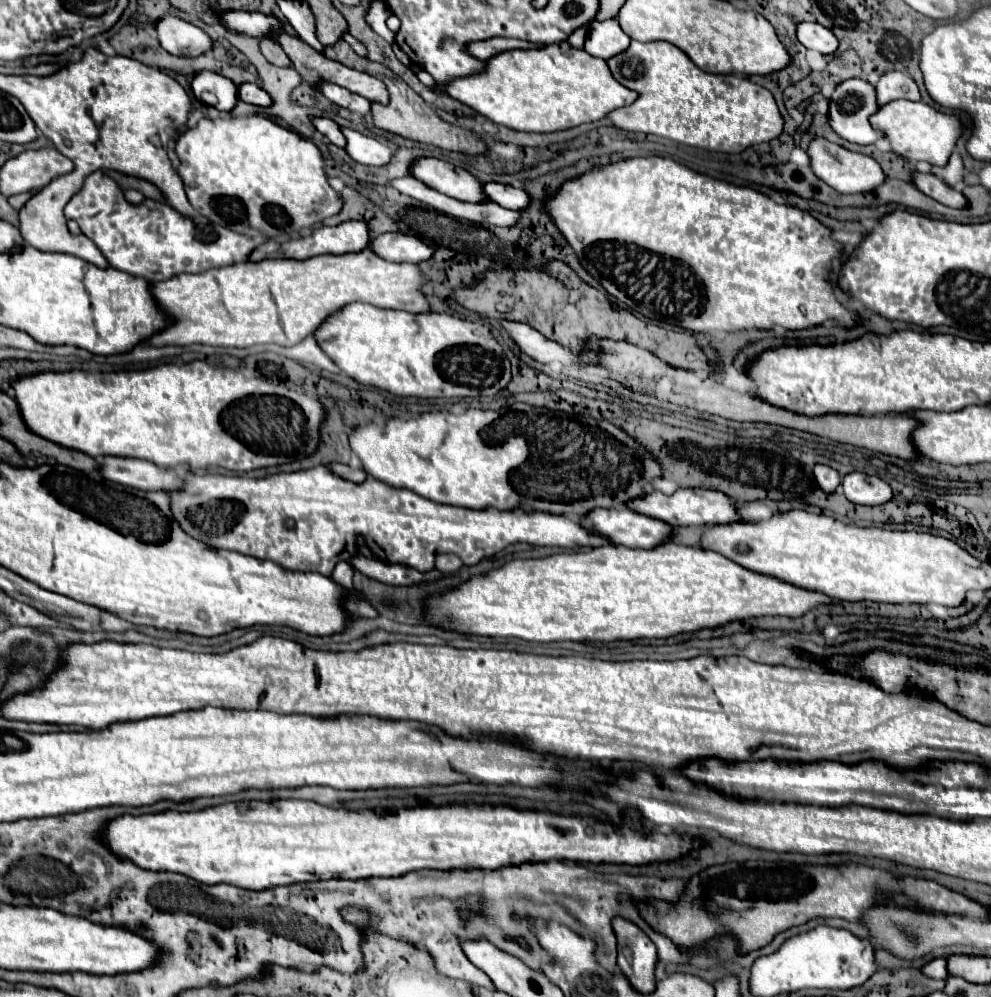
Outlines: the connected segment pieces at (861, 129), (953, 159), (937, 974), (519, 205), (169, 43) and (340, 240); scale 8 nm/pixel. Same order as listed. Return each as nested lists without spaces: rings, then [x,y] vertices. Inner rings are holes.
[[[860,78],[844,80],[842,84],[836,86],[836,90],[830,96],[830,126],[840,138],[844,138],[852,144],[860,144],[860,146],[876,144],[880,138],[884,138],[884,134],[874,130],[870,126],[868,118],[872,114],[876,114],[878,108],[880,106],[878,106],[878,100],[876,100],[876,86],[872,86],[870,82],[860,80]]]
[[[954,152],[948,160],[948,166],[932,166],[932,174],[936,174],[940,180],[944,180],[950,188],[958,188],[964,180],[964,164],[958,152]]]
[[[936,958],[936,960],[928,962],[928,964],[922,968],[922,974],[928,976],[928,978],[934,978],[934,980],[946,980],[946,978],[948,978],[946,960],[944,960],[944,958]]]
[[[486,182],[482,184],[482,192],[486,194],[488,200],[510,208],[510,210],[524,210],[528,206],[528,194],[524,190],[506,186],[506,184],[498,184],[498,182]]]
[[[164,14],[156,22],[156,34],[160,46],[174,56],[200,56],[212,48],[206,32],[172,14]]]
[[[342,222],[338,226],[320,226],[316,228],[310,236],[298,238],[298,240],[288,240],[288,242],[276,242],[276,240],[266,240],[264,244],[260,244],[258,248],[252,250],[250,260],[252,262],[260,262],[266,258],[298,258],[298,260],[306,260],[318,254],[348,254],[348,252],[360,252],[370,244],[370,234],[368,234],[368,226],[364,222]]]

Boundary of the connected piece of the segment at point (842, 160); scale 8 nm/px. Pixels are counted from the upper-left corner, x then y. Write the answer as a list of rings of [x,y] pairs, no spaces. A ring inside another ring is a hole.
[[[814,138],[810,144],[808,144],[808,150],[806,154],[810,156],[810,166],[812,166],[812,172],[822,178],[826,184],[830,184],[834,190],[842,192],[842,194],[854,194],[854,192],[866,192],[866,190],[872,190],[874,186],[882,184],[884,182],[884,172],[880,168],[880,164],[862,153],[852,153],[845,150],[843,147],[826,140],[826,138]]]

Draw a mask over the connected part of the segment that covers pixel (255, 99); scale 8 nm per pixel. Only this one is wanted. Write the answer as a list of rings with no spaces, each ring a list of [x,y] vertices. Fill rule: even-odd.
[[[250,82],[238,86],[238,98],[246,104],[256,104],[256,106],[270,106],[270,102],[272,102],[270,96],[260,86],[250,84]]]

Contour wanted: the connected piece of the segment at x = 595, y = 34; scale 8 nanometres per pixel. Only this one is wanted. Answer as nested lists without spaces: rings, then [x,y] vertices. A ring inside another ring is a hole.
[[[604,20],[604,22],[592,22],[588,28],[588,38],[584,50],[598,58],[612,58],[620,52],[624,52],[630,46],[630,38],[620,30],[616,20]]]

